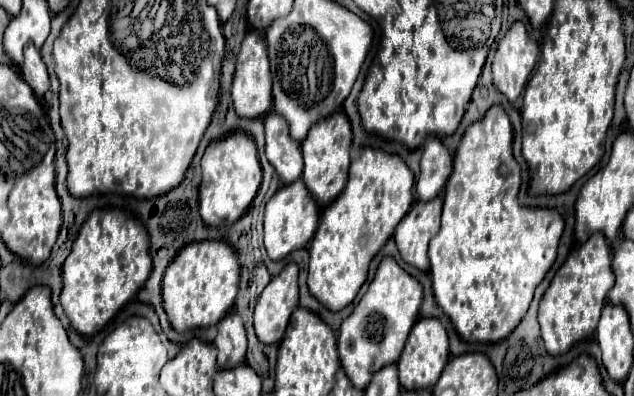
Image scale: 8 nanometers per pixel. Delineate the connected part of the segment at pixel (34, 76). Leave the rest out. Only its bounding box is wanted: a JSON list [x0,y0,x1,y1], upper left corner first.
[20,43,48,97]

